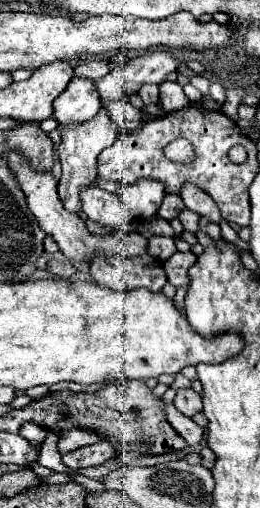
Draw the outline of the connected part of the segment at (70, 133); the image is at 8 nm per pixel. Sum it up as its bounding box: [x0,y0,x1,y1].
[57,108,119,213]

